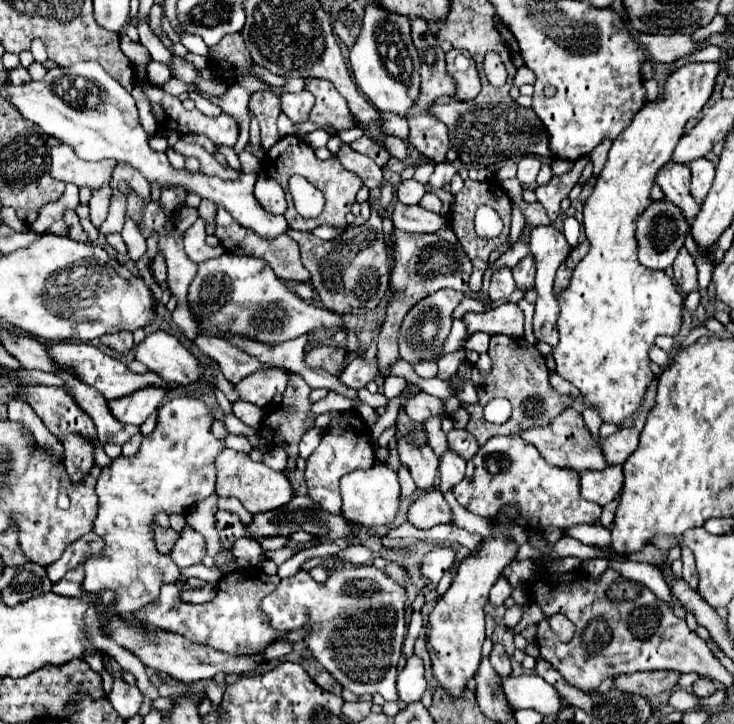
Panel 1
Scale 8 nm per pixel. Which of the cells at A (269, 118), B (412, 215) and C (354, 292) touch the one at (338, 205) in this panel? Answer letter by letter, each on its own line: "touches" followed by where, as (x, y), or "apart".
A: touches (273, 145)
B: apart
C: touches (299, 229)

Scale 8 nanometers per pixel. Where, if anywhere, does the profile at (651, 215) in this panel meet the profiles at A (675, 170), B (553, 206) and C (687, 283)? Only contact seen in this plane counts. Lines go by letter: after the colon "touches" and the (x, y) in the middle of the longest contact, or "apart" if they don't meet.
A: touches (678, 209)
B: apart
C: touches (677, 254)

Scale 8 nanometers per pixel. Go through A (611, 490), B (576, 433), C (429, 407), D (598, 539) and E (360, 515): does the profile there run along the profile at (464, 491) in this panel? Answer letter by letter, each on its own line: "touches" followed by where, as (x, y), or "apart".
A: touches (583, 497)
B: touches (545, 458)
C: apart
D: touches (580, 525)
E: apart

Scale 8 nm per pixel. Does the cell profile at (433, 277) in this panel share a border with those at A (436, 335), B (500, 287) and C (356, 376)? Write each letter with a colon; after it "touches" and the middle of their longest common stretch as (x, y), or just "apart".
A: touches (413, 306)
B: apart
C: touches (377, 365)

